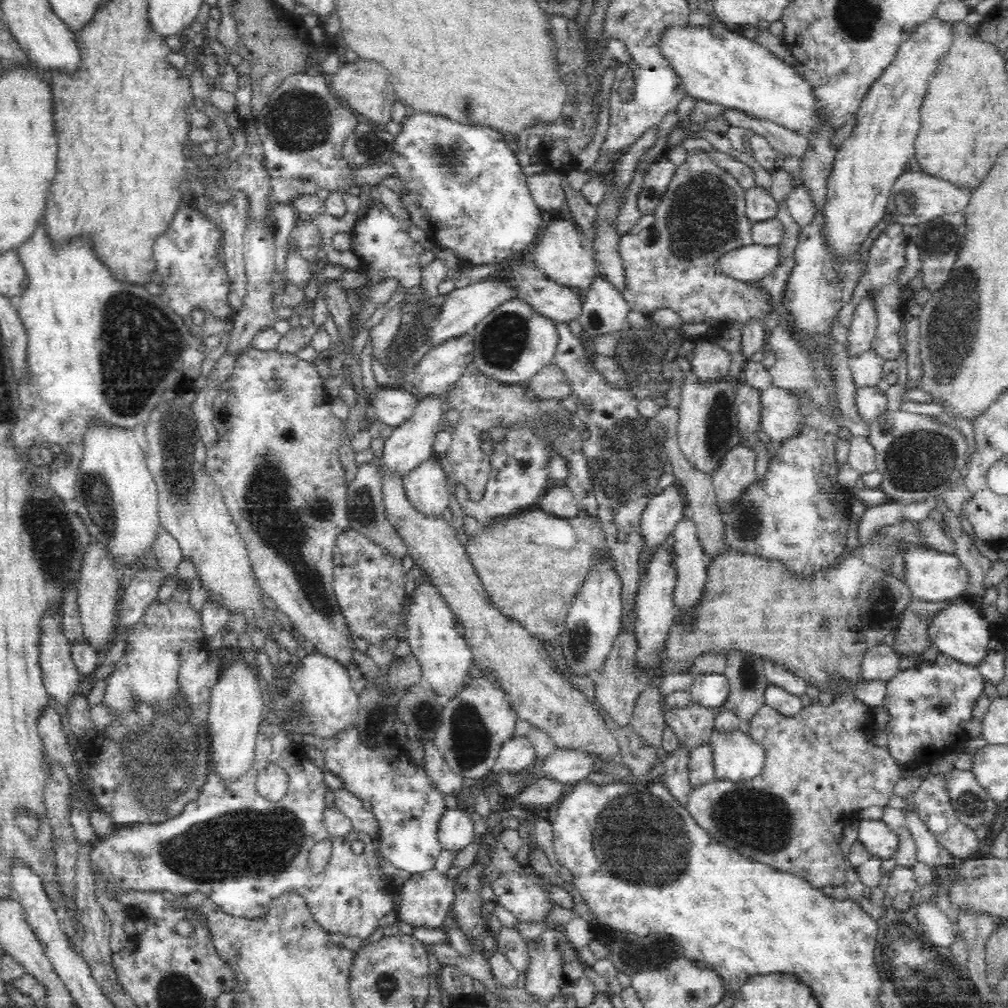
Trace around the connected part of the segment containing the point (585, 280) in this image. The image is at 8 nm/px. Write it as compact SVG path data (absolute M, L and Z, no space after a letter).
M551 217L545 234L528 253L536 261L538 268L542 269L548 280L568 292L573 292L573 297L580 309L584 306L586 292L595 273L595 251L593 245L589 244L590 242L591 239L580 236L569 221Z

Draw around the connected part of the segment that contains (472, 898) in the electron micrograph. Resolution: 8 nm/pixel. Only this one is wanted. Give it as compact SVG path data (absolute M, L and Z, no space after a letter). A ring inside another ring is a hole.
M476 865L472 870L457 872L458 878L454 889L455 898L439 928L444 934L444 940L450 942L450 932L456 928L458 932L467 933L472 930L481 919L479 908L480 890L479 873L481 866Z

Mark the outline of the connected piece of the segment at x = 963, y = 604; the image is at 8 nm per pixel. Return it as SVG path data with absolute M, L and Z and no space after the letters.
M971 599L946 603L925 622L925 631L928 641L941 654L972 666L981 660L986 642L990 640L986 619Z

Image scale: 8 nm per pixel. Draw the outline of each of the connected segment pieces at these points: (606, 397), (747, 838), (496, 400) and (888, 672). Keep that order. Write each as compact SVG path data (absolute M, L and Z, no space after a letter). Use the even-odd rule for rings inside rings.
M553 320L551 323L557 334L554 358L563 365L567 380L572 382L573 392L583 398L583 408L578 412L579 420L585 420L585 403L590 401L594 405L594 410L586 418L588 436L581 449L593 485L596 517L606 527L612 567L620 585L619 634L628 636L636 614L638 580L635 560L641 547L638 521L649 500L664 493L677 481L668 456L660 448L664 444L662 429L651 418L640 416L634 411L636 398L632 392L610 389L598 370L593 366L582 365L579 340L570 332L566 321Z
M838 699L837 702L824 706L814 701L810 706L802 708L802 712L794 718L784 718L775 710L772 710L765 704L757 711L754 711L745 720L745 730L751 734L758 744L762 745L764 760L761 769L753 776L746 778L732 779L715 779L708 782L706 786L701 789L692 790L690 794L690 806L688 812L694 819L694 822L704 831L712 841L726 847L726 849L734 851L738 855L750 860L750 862L762 863L777 872L789 873L794 877L807 881L813 888L822 889L825 886L840 888L847 884L846 856L844 850L840 848L839 840L843 834L842 829L856 819L856 813L864 808L882 808L890 804L890 800L896 796L894 793L894 786L902 776L902 765L890 754L887 746L876 746L872 744L873 734L872 730L868 728L868 720L872 718L872 709L868 708L865 703L857 699Z
M467 366L454 389L442 396L446 408L458 411L461 416L457 426L451 428L451 446L445 450L443 455L449 460L455 479L464 481L472 489L473 499L480 498L481 488L489 471L485 453L479 447L481 432L494 426L506 426L517 420L538 418L538 415L546 414L558 404L558 401L549 401L526 405L522 401L524 385L500 387L496 381L486 379L482 374Z
M884 643L865 649L862 662L862 675L866 680L884 684L896 678L902 670L901 655Z

